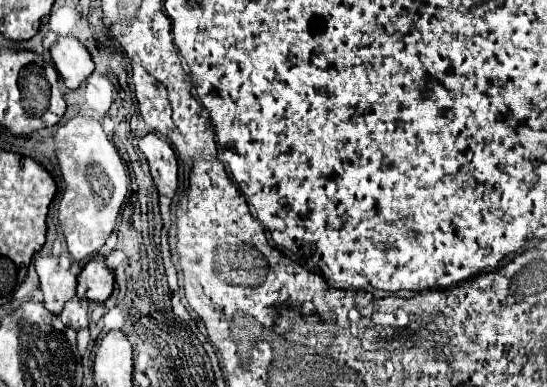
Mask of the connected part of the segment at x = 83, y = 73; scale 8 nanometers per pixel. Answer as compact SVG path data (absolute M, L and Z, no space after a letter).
M54 36L50 42L46 38L46 44L50 44L46 54L50 54L66 88L78 88L94 72L92 56L78 38Z

